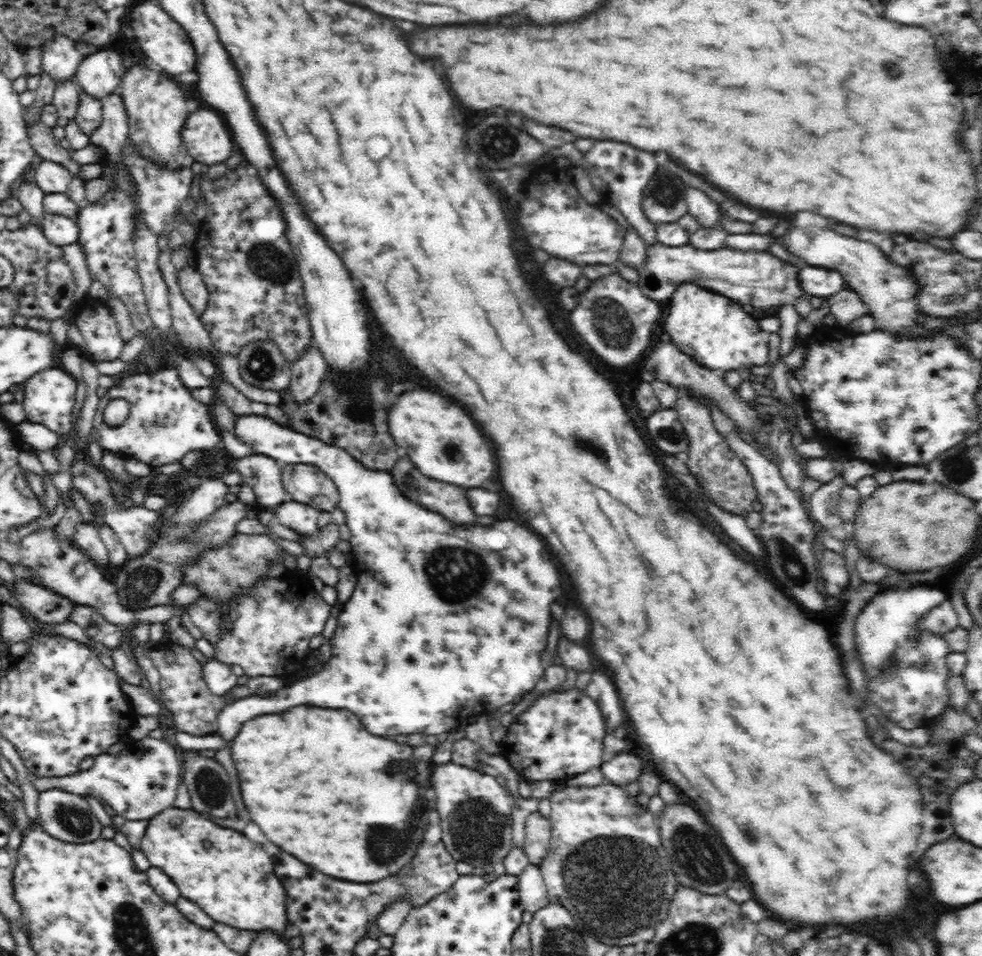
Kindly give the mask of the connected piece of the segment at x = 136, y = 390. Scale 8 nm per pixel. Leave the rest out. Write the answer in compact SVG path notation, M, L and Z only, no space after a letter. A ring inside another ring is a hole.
M162 368L160 372L156 373L133 373L128 374L127 376L123 376L120 379L119 384L117 384L115 387L110 387L107 389L106 394L104 397L100 397L99 406L96 411L96 414L94 416L93 420L93 439L98 443L98 446L101 446L103 449L112 451L114 453L117 453L125 458L130 458L131 460L136 459L140 462L144 462L144 464L147 464L151 467L158 467L158 466L164 466L166 467L169 464L172 464L173 462L180 462L182 458L184 458L184 455L191 451L191 450L208 450L211 448L214 448L218 442L221 441L221 436L218 431L218 426L215 423L215 419L213 417L211 406L206 406L204 404L201 404L200 402L197 402L194 399L194 396L190 393L191 389L184 386L184 383L180 382L180 377L178 377L178 369L174 368ZM115 399L124 399L128 401L128 405L130 405L129 415L128 418L120 425L120 426L110 426L104 422L104 408Z

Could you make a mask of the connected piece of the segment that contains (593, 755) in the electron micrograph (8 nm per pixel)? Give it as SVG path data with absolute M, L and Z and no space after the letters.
M570 689L569 691L562 691L559 693L558 691L546 691L544 693L538 693L538 698L535 700L535 703L529 708L520 713L517 717L515 717L514 722L507 727L507 733L503 737L503 741L501 743L502 753L501 755L514 767L514 769L518 772L520 778L528 779L531 781L562 781L567 780L570 777L574 777L585 772L592 768L596 768L596 766L601 766L606 761L606 750L604 739L607 734L606 723L604 720L604 716L602 716L602 711L598 706L597 702L594 702L592 698L590 698L584 690L580 689Z

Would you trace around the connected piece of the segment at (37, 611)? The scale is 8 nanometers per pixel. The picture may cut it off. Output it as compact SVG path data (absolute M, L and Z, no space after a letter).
M20 579L9 588L23 608L27 609L40 623L46 625L67 621L77 607L69 598L30 580Z

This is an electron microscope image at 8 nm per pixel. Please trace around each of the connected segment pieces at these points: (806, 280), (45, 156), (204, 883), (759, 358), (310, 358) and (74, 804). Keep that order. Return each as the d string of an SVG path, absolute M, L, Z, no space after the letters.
M802 267L801 286L806 290L808 297L816 297L824 300L846 288L841 272L828 270L824 267Z
M43 122L38 124L25 124L30 144L38 154L38 159L48 160L61 164L73 177L80 176L81 164L72 159L72 150L66 150L60 146L59 141L52 134L52 128Z
M172 806L148 821L140 850L145 853L151 866L160 868L172 879L181 896L197 904L215 922L238 930L277 930L277 934L284 934L290 922L287 919L286 890L274 874L272 858L260 844L250 842L244 834L222 828L202 818L192 808L180 810Z
M683 283L678 286L675 294L671 296L670 308L664 318L664 328L668 330L668 336L672 334L673 343L688 356L691 356L698 364L712 370L742 370L742 368L762 365L768 362L768 337L761 330L760 323L752 314L746 314L742 305L734 303L731 299L717 293L705 290L696 283Z
M312 344L302 356L292 363L292 378L287 390L293 395L294 403L308 403L322 384L327 364L322 353Z
M46 790L38 797L42 828L62 842L94 842L102 834L102 824L82 796L60 790Z

